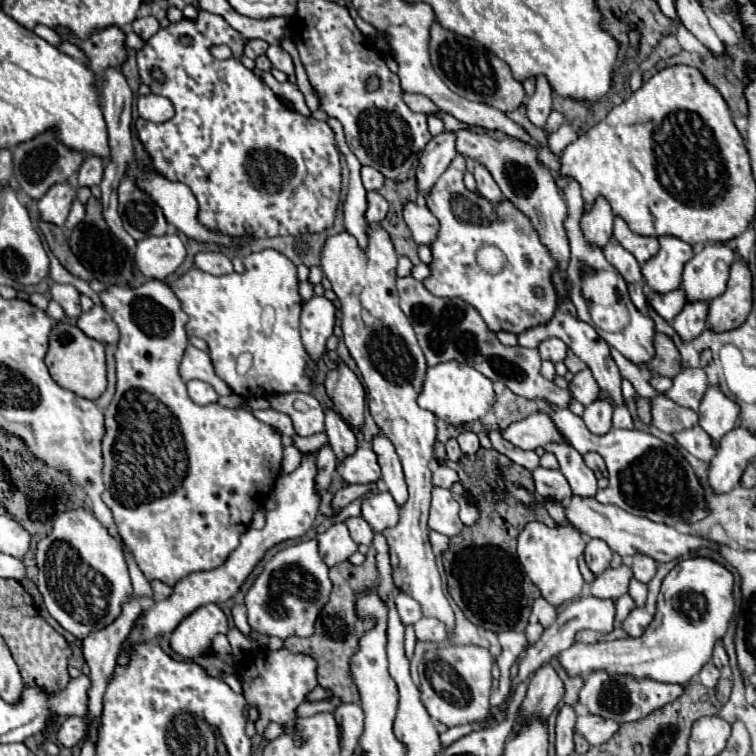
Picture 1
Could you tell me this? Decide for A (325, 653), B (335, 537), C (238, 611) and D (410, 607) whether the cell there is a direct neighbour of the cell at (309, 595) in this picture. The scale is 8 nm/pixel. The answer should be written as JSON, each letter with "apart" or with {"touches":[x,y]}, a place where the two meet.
{"A":{"touches":[323,605]},"B":{"touches":[318,553]},"C":{"touches":[247,617]},"D":"apart"}

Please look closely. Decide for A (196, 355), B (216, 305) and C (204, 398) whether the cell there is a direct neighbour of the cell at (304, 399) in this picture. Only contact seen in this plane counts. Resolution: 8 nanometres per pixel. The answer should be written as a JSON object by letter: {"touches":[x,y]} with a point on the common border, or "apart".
{"A":"apart","B":{"touches":[289,392]},"C":"apart"}

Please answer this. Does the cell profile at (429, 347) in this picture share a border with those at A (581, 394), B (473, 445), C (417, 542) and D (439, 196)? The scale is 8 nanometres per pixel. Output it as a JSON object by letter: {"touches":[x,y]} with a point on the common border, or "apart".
{"A":{"touches":[571,393]},"B":"apart","C":{"touches":[409,322]},"D":{"touches":[461,300]}}

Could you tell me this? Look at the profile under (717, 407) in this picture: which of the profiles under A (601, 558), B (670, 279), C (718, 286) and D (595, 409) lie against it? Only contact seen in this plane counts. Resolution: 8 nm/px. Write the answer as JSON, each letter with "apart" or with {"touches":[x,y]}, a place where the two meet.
{"A":"apart","B":"apart","C":"apart","D":"apart"}

